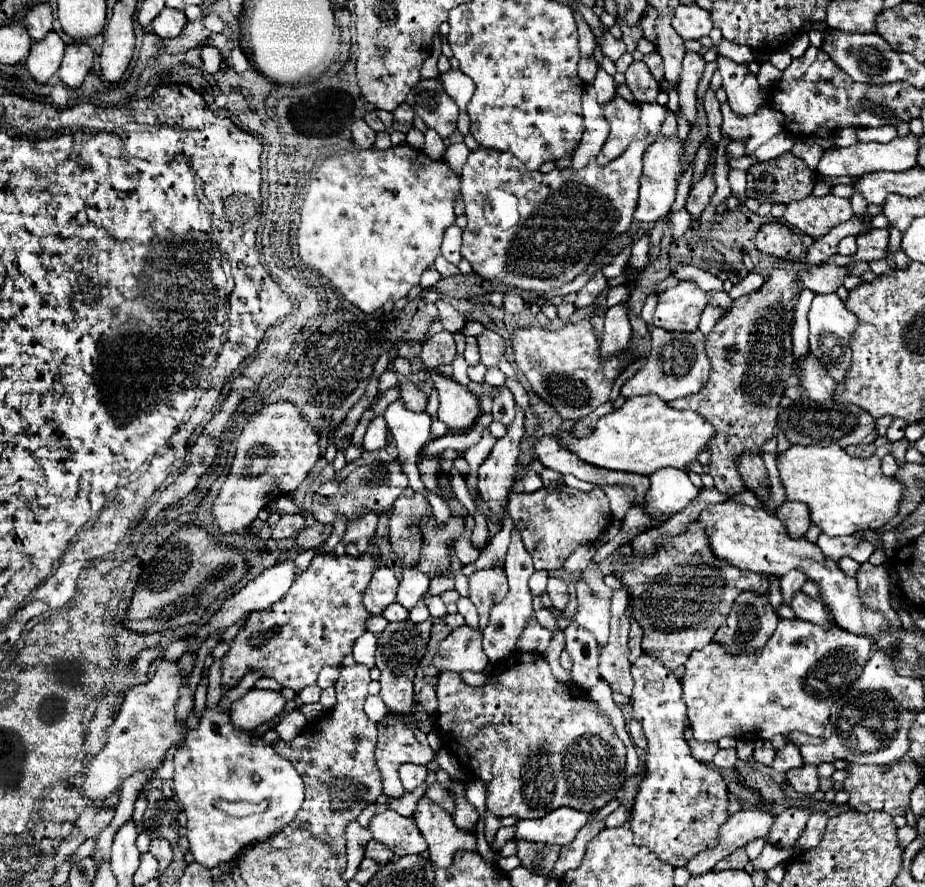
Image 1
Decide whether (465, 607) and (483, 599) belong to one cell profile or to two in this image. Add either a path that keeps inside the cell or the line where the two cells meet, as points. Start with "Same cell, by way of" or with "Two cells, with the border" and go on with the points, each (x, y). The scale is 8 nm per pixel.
Two cells, with the border (469, 597), (471, 599), (471, 602), (473, 602), (473, 604), (475, 605), (475, 608), (477, 608), (477, 612), (479, 613), (479, 629)

